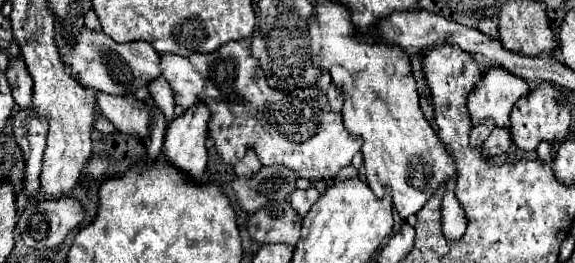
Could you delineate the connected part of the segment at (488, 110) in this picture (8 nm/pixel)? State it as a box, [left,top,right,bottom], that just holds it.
[468,66,530,128]

